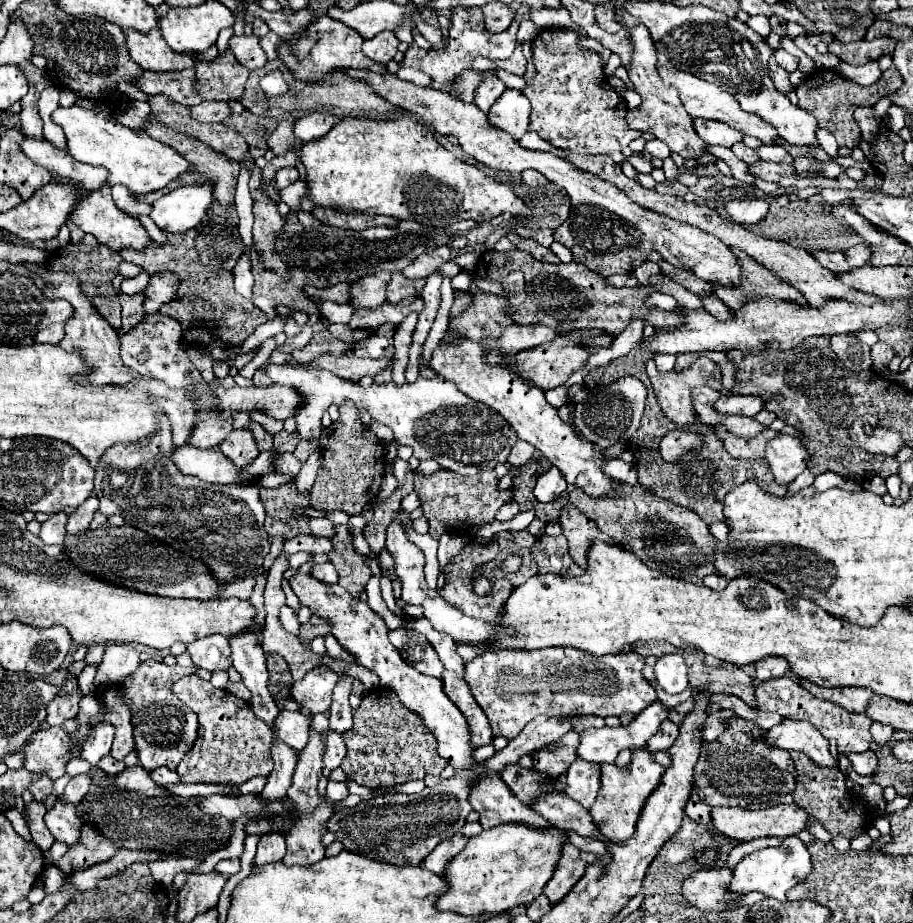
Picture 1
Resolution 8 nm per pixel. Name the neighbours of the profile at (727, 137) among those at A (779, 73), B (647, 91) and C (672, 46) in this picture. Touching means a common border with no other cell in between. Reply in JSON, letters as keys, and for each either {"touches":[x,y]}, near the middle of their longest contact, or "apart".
{"A":"apart","B":{"touches":[697,134]},"C":"apart"}

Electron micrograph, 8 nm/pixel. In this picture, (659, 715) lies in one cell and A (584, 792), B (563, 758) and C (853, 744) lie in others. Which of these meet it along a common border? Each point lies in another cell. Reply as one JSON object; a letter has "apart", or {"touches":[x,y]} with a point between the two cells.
{"A":{"touches":[589,761]},"B":{"touches":[577,746]},"C":"apart"}

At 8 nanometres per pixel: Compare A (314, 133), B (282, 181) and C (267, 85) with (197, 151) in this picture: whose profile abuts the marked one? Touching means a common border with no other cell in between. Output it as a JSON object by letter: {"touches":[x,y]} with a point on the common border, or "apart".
{"A":"apart","B":"apart","C":"apart"}

